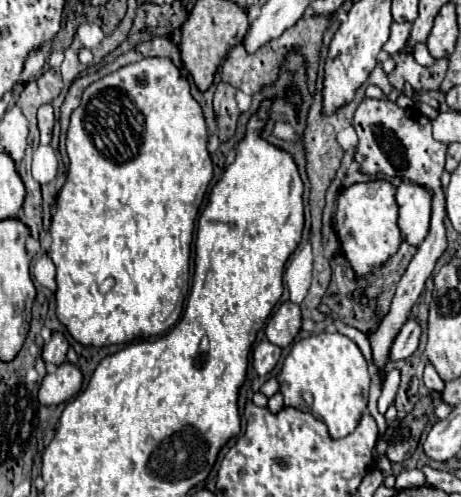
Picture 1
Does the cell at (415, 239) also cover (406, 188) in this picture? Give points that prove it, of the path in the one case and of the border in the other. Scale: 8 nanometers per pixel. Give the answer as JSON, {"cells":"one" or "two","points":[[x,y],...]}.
{"cells":"one","points":[[409,201]]}

